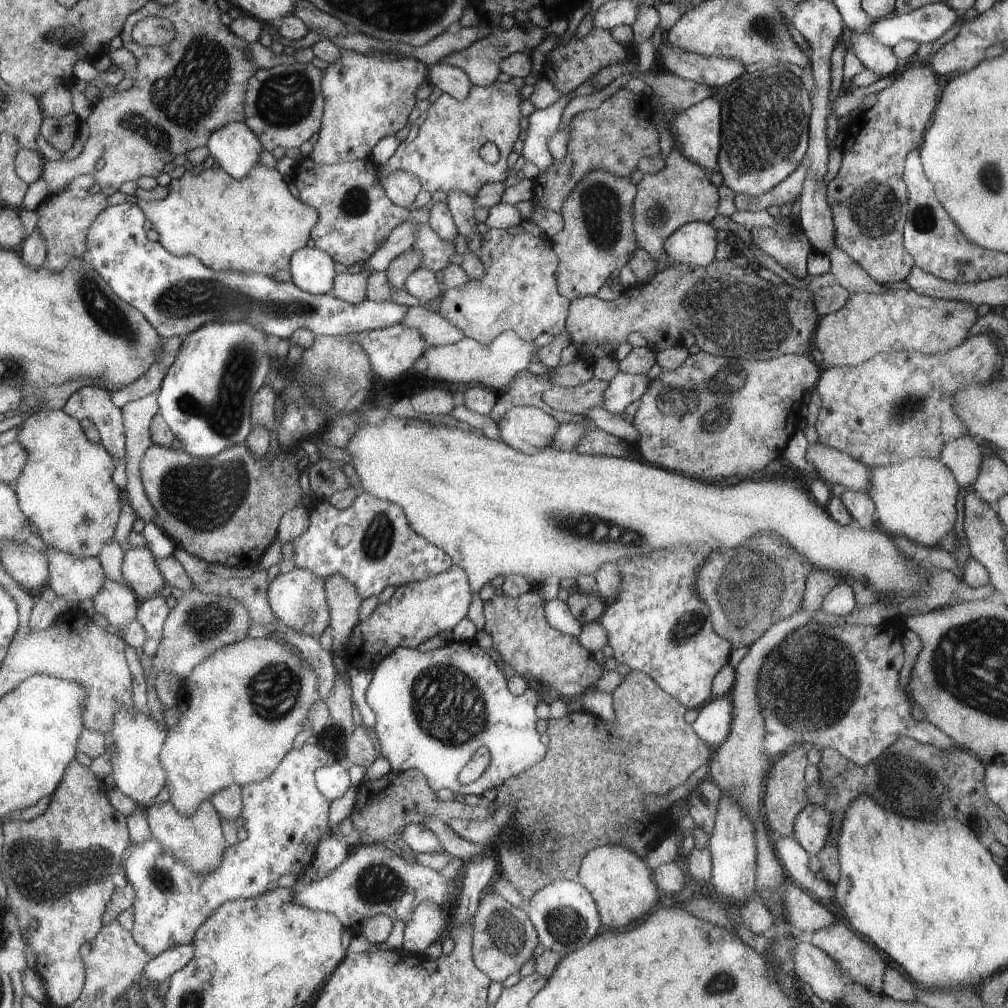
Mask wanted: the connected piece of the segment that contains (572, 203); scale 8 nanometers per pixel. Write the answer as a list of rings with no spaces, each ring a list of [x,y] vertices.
[[[603,170],[589,172],[567,196],[559,212],[563,218],[563,230],[549,238],[553,252],[559,258],[557,290],[563,298],[573,302],[595,296],[613,270],[629,264],[631,254],[639,246],[633,232],[635,196],[637,186]]]

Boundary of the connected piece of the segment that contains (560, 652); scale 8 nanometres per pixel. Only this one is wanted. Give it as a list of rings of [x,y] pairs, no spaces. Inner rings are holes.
[[[525,592],[519,598],[507,598],[503,594],[495,594],[495,598],[483,602],[483,616],[485,616],[485,626],[483,632],[491,636],[493,640],[493,650],[501,654],[501,662],[509,664],[515,672],[515,676],[521,676],[527,686],[537,686],[547,698],[551,696],[565,696],[567,700],[583,696],[603,674],[603,666],[599,666],[591,652],[585,650],[579,640],[565,636],[557,630],[553,630],[547,620],[545,620],[545,602],[535,594],[535,592]]]

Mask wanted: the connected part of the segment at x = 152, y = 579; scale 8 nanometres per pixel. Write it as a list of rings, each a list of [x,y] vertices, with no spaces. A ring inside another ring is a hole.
[[[129,548],[123,556],[125,584],[135,592],[139,602],[151,600],[157,594],[165,594],[165,580],[155,566],[155,558],[149,548]]]

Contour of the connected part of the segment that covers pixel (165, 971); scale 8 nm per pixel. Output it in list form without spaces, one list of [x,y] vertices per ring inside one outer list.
[[[177,946],[171,948],[159,956],[155,956],[143,970],[143,976],[147,980],[151,980],[153,984],[163,982],[165,978],[171,978],[171,974],[183,970],[183,966],[187,966],[187,962],[191,962],[191,958],[195,958],[193,946]]]

